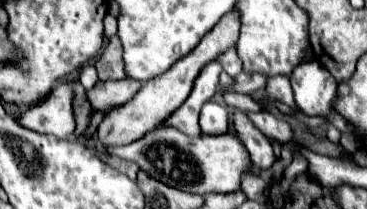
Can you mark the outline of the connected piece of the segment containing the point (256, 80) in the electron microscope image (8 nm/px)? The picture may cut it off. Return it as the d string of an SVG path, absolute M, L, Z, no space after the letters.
M242 71L242 73L236 75L236 85L234 85L232 91L252 95L252 93L264 89L266 81L268 81L268 77L262 77L260 73L246 73L246 71Z

